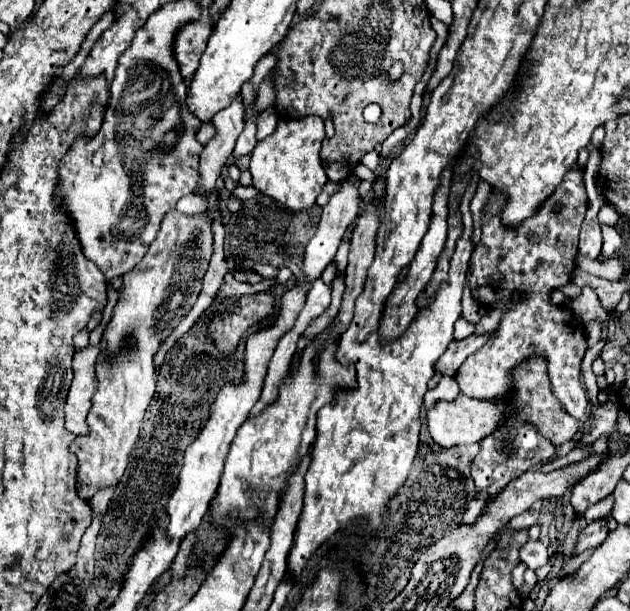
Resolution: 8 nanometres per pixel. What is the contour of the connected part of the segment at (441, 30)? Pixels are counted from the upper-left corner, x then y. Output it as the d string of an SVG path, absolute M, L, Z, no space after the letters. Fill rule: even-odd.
M431 17L431 23L433 23L433 29L435 29L435 33L437 33L437 39L435 39L433 47L431 47L431 59L437 59L437 53L441 51L443 43L447 41L447 25L441 23L441 21L437 21L435 17Z

